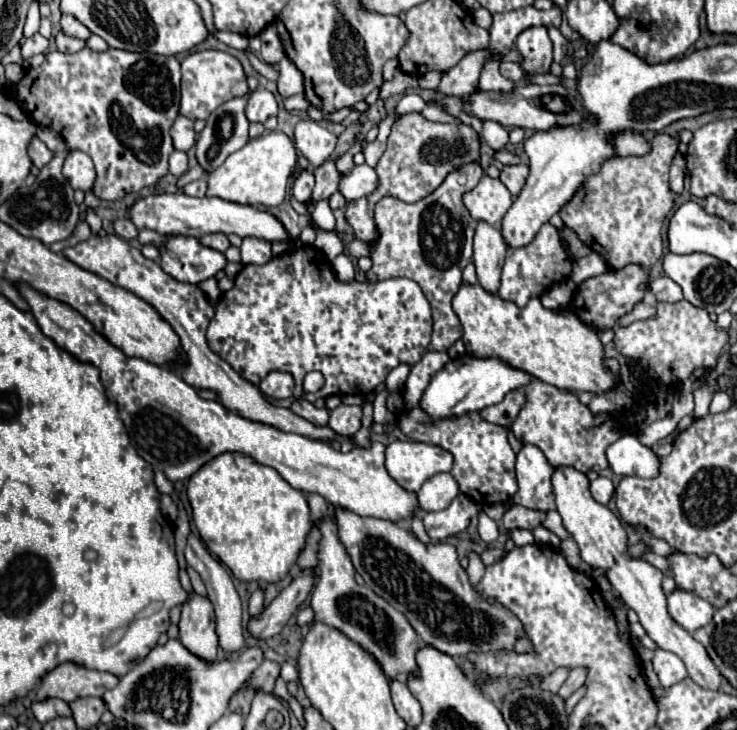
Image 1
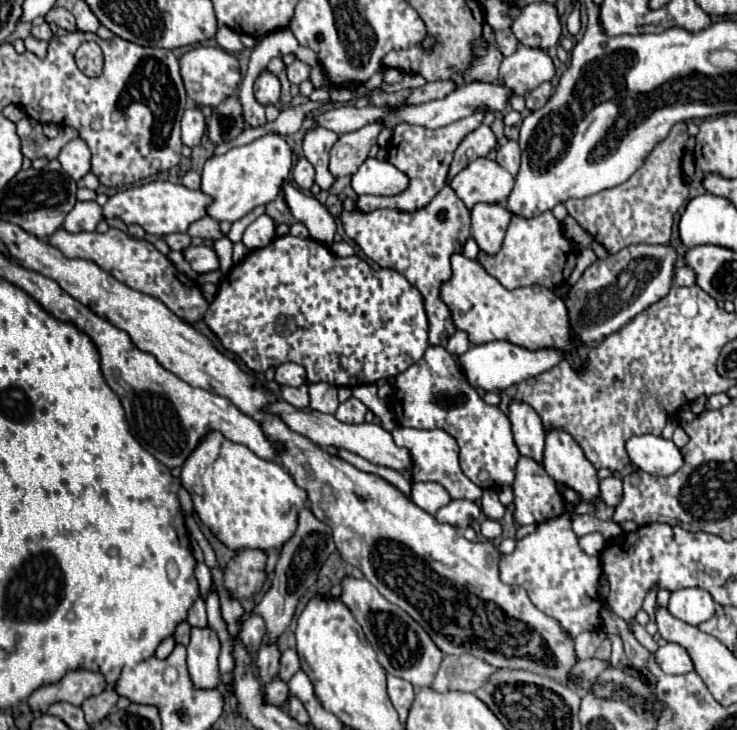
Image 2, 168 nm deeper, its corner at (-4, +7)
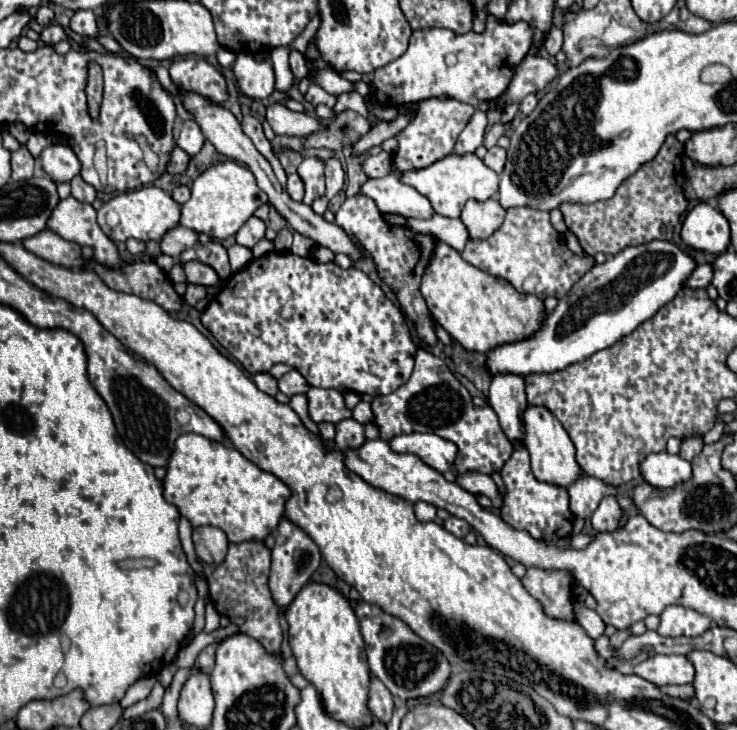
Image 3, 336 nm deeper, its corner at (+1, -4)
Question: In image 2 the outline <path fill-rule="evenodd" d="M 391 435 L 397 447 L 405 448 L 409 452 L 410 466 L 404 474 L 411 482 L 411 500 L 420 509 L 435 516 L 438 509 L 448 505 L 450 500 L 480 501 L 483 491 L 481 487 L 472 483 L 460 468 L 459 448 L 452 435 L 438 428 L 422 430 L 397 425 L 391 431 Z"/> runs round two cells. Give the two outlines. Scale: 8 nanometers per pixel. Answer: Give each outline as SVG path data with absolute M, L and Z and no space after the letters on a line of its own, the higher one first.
M395 426L391 431L394 444L397 447L405 448L409 452L410 466L404 474L410 482L433 482L443 485L453 499L468 499L479 502L482 498L482 489L472 483L464 475L459 464L459 448L456 439L443 431L433 428L432 430L414 429Z
M411 482L412 502L418 505L420 509L435 516L438 509L448 505L450 493L447 489L438 483L433 482Z

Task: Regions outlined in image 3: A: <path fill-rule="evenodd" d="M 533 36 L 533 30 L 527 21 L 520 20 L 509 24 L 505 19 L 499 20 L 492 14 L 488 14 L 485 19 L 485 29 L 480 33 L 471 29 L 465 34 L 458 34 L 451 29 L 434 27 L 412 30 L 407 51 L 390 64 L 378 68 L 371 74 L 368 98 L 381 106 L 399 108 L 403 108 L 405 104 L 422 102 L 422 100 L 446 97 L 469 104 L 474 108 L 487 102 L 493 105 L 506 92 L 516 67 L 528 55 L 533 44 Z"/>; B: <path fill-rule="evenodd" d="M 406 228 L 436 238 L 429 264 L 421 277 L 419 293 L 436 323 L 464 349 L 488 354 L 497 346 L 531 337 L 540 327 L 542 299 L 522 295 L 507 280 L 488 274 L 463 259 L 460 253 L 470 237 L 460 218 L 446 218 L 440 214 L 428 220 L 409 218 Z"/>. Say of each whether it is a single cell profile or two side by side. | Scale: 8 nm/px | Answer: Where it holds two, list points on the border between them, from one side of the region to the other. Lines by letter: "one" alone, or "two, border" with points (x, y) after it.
A: one
B: two, border (436, 240), (441, 239), (460, 252)

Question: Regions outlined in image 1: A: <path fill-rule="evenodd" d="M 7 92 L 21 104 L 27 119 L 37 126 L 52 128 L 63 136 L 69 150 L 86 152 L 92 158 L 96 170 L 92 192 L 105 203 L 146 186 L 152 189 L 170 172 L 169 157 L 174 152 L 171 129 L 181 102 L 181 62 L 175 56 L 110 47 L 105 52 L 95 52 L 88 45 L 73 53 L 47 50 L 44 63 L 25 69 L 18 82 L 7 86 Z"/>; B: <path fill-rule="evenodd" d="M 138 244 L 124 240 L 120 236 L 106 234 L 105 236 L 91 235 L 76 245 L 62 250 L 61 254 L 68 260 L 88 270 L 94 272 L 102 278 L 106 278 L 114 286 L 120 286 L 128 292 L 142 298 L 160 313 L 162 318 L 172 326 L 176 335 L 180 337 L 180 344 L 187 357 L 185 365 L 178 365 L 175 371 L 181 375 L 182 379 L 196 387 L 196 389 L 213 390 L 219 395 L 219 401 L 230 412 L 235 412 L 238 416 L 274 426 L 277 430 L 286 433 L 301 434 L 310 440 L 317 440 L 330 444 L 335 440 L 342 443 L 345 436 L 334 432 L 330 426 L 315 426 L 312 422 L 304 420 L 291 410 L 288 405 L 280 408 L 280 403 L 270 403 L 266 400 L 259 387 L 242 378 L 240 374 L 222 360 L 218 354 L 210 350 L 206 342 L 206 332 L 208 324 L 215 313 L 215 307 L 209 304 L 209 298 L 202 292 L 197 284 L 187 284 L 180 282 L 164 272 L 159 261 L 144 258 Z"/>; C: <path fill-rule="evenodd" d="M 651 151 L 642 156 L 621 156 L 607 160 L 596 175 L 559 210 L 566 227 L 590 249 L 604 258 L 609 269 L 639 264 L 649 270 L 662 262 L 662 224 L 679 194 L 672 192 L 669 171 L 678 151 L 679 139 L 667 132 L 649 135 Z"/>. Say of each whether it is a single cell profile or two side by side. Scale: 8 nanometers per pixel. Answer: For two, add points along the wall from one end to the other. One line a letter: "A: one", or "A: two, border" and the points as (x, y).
A: one
B: one
C: one

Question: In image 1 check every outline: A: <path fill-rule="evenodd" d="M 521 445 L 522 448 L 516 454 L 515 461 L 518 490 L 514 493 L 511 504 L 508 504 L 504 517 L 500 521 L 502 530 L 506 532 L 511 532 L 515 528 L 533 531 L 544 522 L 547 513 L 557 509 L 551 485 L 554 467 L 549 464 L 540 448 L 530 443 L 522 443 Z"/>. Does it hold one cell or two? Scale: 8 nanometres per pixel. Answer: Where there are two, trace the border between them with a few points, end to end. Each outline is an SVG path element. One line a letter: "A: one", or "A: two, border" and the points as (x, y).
A: two, border (511, 504), (517, 503), (525, 507), (547, 512)

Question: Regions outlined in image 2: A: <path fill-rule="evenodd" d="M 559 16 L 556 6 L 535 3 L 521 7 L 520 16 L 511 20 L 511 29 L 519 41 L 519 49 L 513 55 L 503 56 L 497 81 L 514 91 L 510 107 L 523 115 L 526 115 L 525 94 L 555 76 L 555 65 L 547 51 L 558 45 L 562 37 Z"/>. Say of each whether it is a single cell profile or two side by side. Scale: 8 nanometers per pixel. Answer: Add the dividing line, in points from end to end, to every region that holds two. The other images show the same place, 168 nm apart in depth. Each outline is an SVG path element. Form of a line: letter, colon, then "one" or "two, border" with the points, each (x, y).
A: two, border (519, 44), (539, 48), (546, 52)

